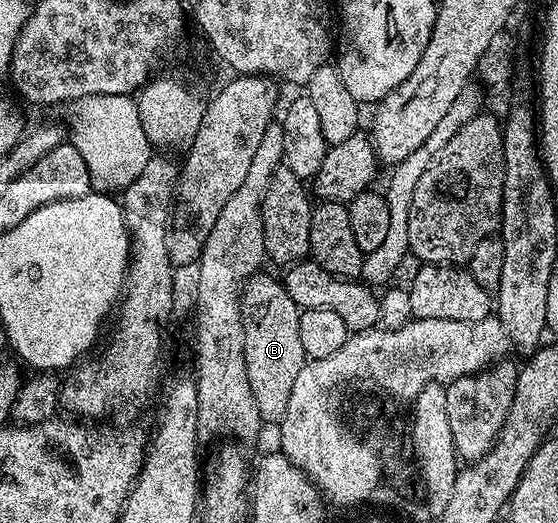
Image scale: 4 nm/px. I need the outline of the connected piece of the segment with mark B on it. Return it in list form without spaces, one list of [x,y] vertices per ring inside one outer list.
[[[256,274],[243,283],[239,294],[239,313],[245,336],[245,370],[249,374],[249,390],[257,402],[260,421],[283,419],[293,382],[301,374],[308,358],[301,350],[301,309],[289,298],[287,289],[278,279]]]

